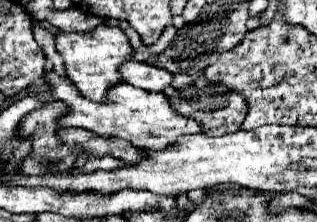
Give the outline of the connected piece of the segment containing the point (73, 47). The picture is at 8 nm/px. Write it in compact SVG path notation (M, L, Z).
M98 26L92 32L60 32L56 36L56 50L64 58L66 74L72 84L84 94L84 98L94 102L104 102L108 90L122 82L118 66L134 58L134 50L120 26Z

